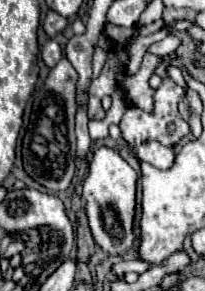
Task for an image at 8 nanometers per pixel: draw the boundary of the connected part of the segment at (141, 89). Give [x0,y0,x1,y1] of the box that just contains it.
[117,53,159,111]

